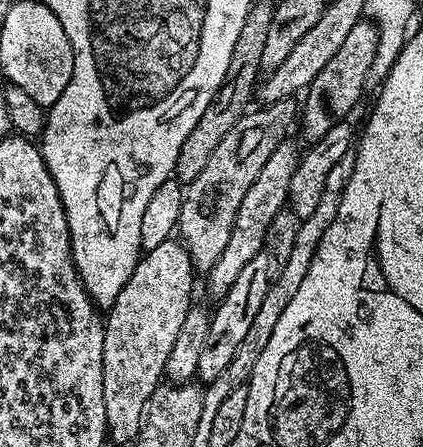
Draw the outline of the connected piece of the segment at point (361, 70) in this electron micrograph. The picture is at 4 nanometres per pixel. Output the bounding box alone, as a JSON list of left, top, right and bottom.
[301,21,378,145]

